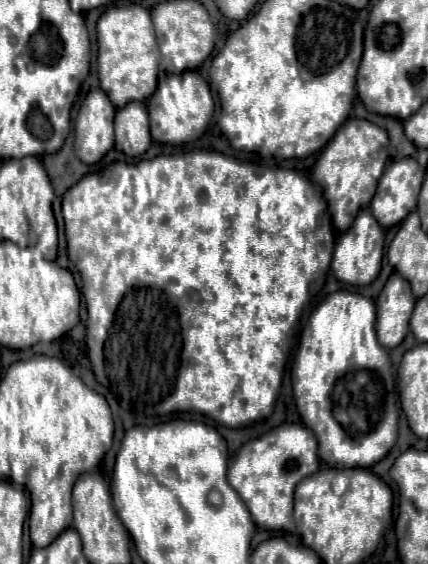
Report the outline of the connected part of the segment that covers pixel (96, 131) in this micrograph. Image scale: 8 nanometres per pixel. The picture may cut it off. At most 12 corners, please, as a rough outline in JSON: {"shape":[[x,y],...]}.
{"shape":[[92,90],[76,118],[76,154],[96,164],[114,146],[114,106]]}

